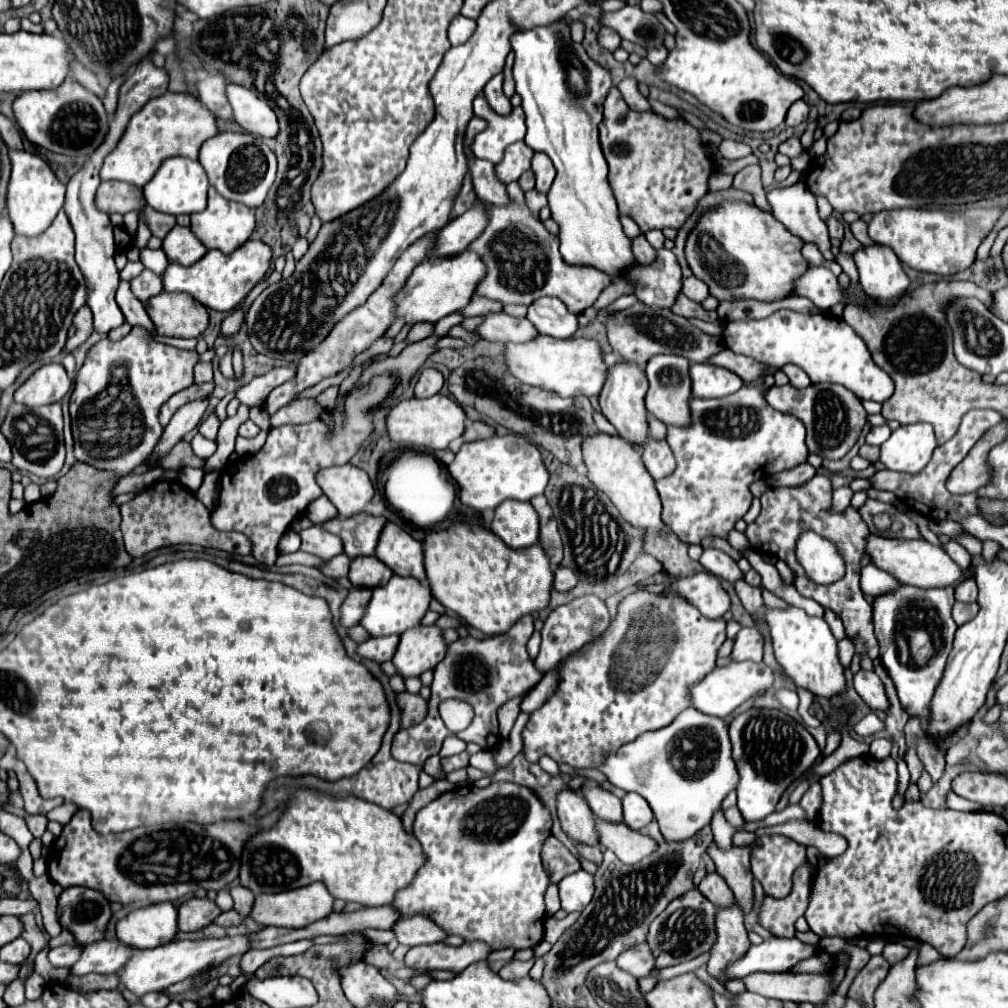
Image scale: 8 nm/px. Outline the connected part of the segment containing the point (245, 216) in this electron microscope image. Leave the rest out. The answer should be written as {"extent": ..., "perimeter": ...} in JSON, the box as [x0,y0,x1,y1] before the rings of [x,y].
{"extent":[189,187,255,253],"perimeter":[[[209,187],[207,209],[201,211],[201,213],[193,213],[191,215],[191,227],[189,229],[195,233],[195,237],[199,241],[205,243],[205,247],[219,249],[223,253],[231,253],[231,251],[241,247],[249,239],[251,231],[255,229],[255,215],[253,215],[253,211],[247,205],[235,203],[235,201],[227,201],[215,191],[215,187]]]}

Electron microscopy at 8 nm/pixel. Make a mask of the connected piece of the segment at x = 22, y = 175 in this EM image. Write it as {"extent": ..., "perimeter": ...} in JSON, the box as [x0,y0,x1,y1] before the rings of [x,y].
{"extent":[7,151,65,237],"perimeter":[[[9,151],[9,157],[13,163],[9,193],[7,193],[9,219],[17,235],[29,235],[29,237],[39,235],[51,225],[59,209],[63,207],[65,185],[55,177],[51,167],[39,155],[29,155],[27,151]]]}

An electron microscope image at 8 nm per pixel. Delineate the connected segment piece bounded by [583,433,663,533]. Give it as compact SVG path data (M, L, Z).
M607 433L591 435L591 439L583 441L583 463L587 467L589 481L611 499L611 503L617 507L625 521L643 529L651 527L657 533L663 529L661 501L655 489L655 481L645 469L641 453L635 447L631 447L631 443Z

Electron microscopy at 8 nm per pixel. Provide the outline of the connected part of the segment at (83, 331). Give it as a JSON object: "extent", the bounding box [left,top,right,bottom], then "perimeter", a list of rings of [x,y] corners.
{"extent":[67,307,93,351],"perimeter":[[[81,307],[77,311],[77,315],[74,315],[73,325],[75,326],[75,335],[67,339],[67,349],[73,351],[75,347],[79,347],[91,333],[93,333],[93,315],[91,315],[91,309],[89,307]]]}

